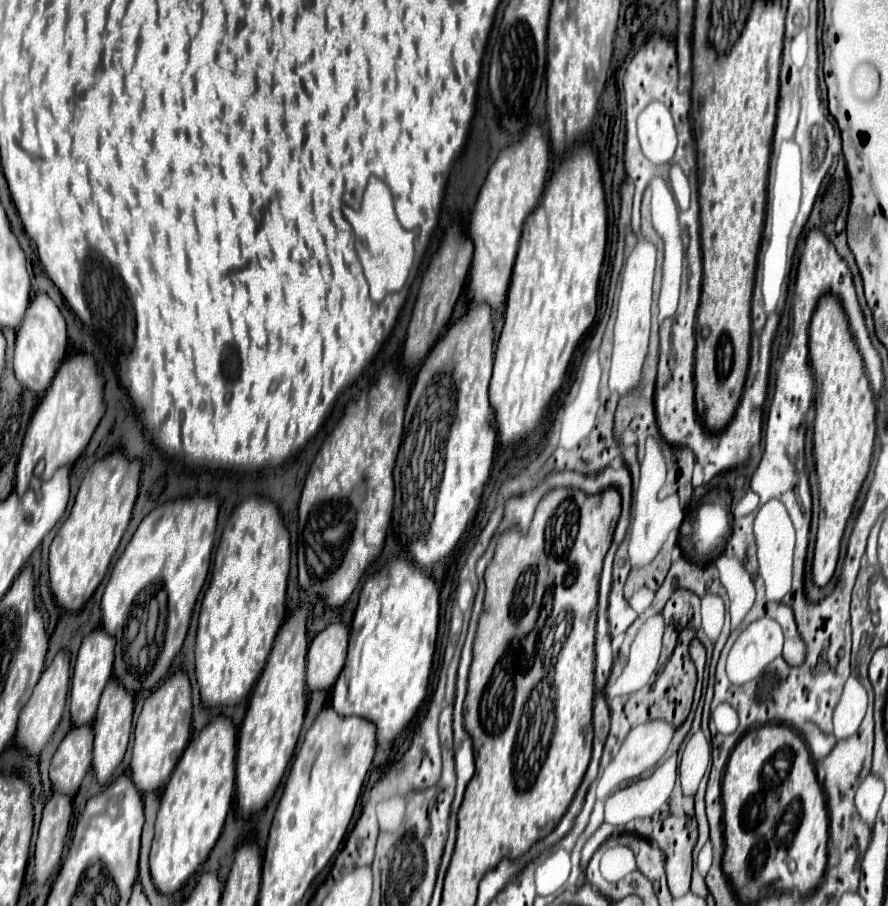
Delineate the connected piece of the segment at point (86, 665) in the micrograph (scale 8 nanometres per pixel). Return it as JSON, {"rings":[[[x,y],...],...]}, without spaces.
{"rings":[[[96,628],[88,636],[84,636],[76,656],[72,684],[70,684],[70,714],[74,724],[82,726],[94,720],[100,694],[112,676],[112,664],[114,664],[114,638],[110,634],[104,634],[104,628]]]}

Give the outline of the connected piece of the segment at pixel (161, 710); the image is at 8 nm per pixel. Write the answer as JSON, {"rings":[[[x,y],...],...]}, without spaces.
{"rings":[[[176,670],[168,676],[158,690],[154,690],[136,720],[134,728],[134,748],[132,748],[132,780],[140,792],[146,790],[160,790],[174,770],[176,762],[180,760],[192,730],[192,690],[190,680],[184,670]]]}

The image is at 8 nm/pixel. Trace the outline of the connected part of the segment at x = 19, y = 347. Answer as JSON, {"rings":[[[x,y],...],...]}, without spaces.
{"rings":[[[34,294],[24,314],[24,322],[16,332],[14,374],[18,382],[38,396],[44,394],[66,354],[66,340],[66,322],[58,306],[48,298],[48,294]]]}

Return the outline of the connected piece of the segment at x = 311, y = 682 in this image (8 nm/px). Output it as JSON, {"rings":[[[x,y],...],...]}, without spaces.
{"rings":[[[344,624],[326,626],[314,636],[308,650],[306,684],[310,690],[328,690],[336,682],[348,648],[348,628]]]}

